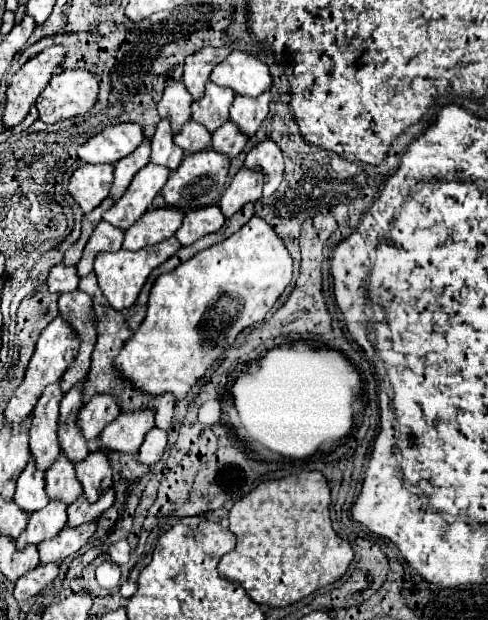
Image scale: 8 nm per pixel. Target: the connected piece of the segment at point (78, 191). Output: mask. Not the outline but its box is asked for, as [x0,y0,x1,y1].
[67,165,113,213]

